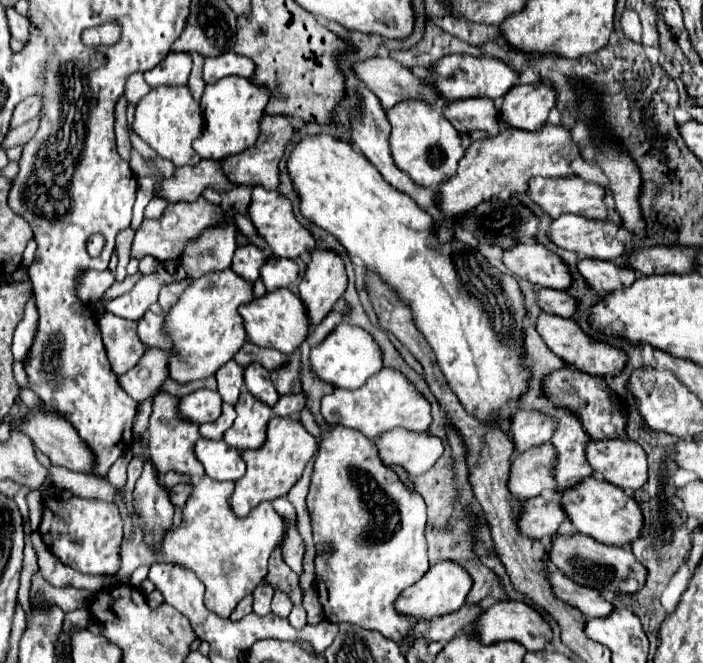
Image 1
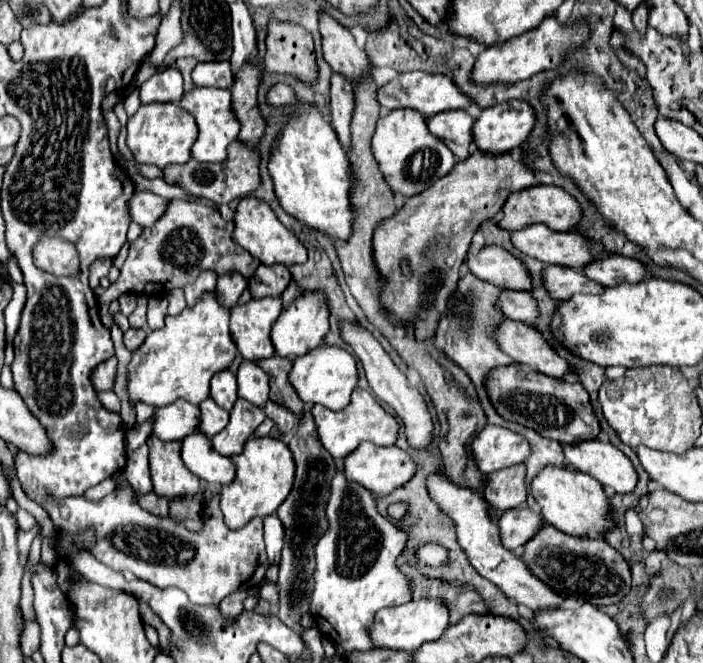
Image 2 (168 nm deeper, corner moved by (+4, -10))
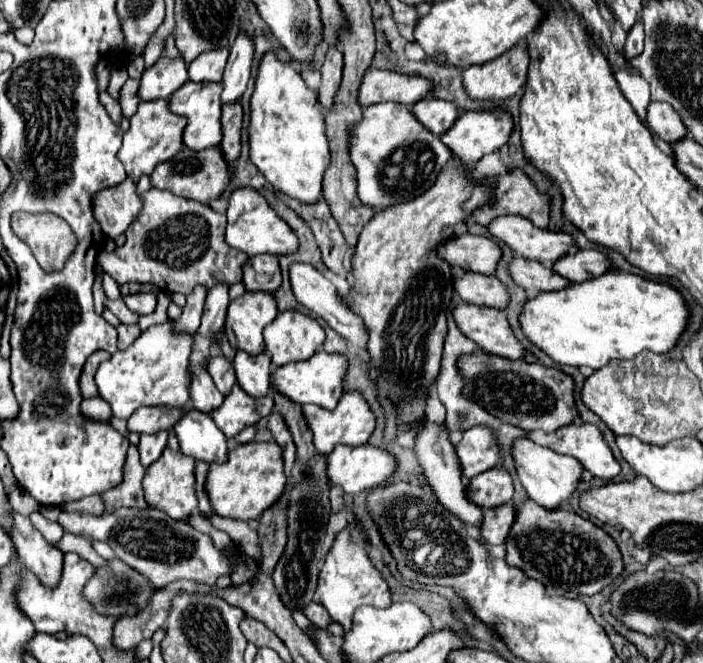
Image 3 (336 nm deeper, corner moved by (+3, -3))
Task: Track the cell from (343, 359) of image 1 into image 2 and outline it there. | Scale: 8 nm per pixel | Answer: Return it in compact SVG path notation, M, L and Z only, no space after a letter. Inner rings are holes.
M318 346L312 352L296 358L292 362L292 372L290 372L290 384L294 386L296 394L304 404L320 404L324 408L330 408L334 412L342 410L348 406L350 394L354 386L358 384L358 370L356 370L356 360L352 354L348 354L342 348L334 346Z

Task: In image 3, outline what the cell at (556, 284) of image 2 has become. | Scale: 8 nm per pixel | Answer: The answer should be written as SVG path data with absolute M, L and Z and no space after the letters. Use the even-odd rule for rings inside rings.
M515 257L509 269L515 283L519 283L525 291L555 291L573 285L565 277L555 273L553 267L545 267L543 263L529 261L525 257Z

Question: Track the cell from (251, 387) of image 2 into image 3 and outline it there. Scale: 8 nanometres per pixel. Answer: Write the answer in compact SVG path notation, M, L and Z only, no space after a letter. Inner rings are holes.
M237 351L233 361L237 381L251 397L269 395L269 377L271 377L271 359L267 353L249 355L245 351Z

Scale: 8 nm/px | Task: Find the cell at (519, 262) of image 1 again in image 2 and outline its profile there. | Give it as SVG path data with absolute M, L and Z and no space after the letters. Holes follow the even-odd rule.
M484 246L478 254L468 254L468 268L474 276L498 288L530 290L526 266L500 246Z

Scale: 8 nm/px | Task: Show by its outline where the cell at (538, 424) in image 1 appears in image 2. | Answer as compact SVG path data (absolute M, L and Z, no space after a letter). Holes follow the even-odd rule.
M484 426L470 442L470 452L478 470L488 476L490 472L522 464L528 456L528 442L508 428Z

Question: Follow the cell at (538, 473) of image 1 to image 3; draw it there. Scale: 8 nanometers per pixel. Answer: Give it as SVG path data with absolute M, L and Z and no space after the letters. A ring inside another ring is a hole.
M493 467L493 469L473 477L467 487L469 499L483 509L509 503L513 493L515 493L513 479L511 479L509 471L503 467Z

